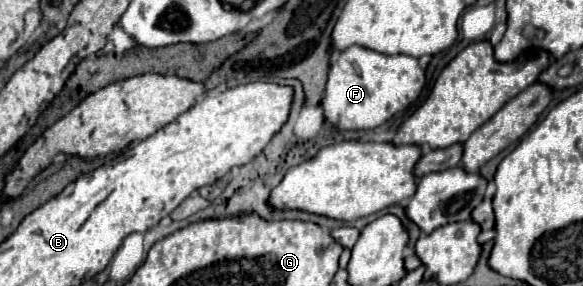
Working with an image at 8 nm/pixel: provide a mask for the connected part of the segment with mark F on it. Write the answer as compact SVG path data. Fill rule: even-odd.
M351 46L347 50L339 52L339 58L331 66L327 90L321 100L323 110L325 110L325 120L341 130L369 130L369 128L381 126L393 114L414 104L422 94L423 86L426 86L425 71L419 66L417 58L403 56L403 54L385 56L381 52L375 52L375 50L369 50L363 46Z

